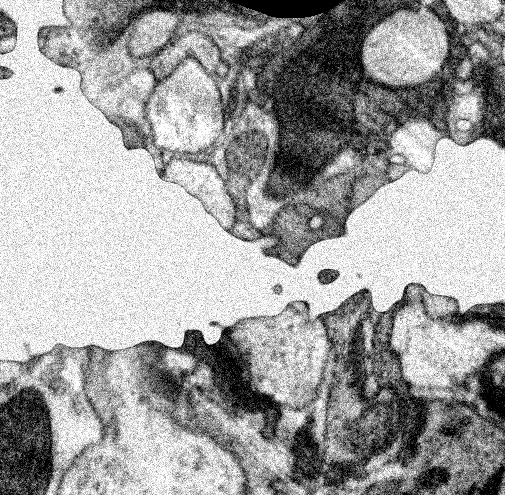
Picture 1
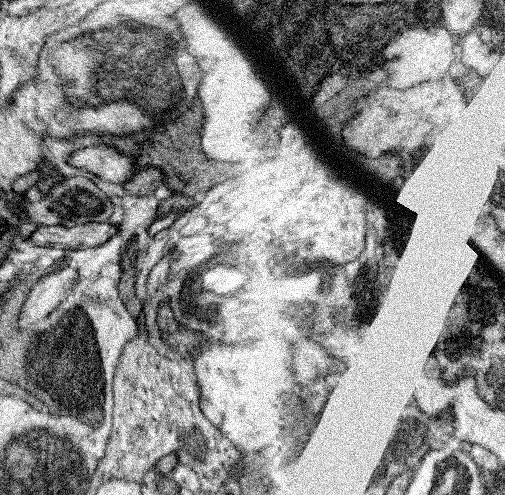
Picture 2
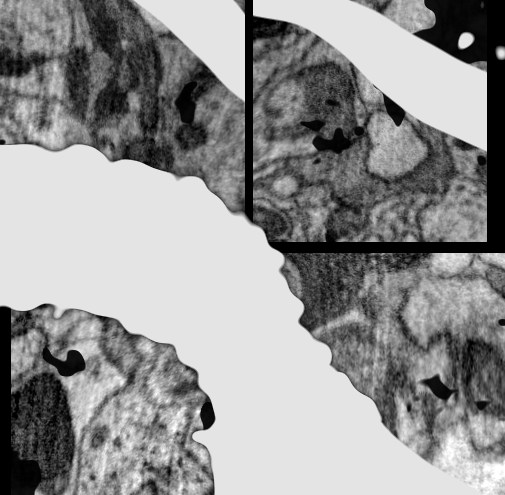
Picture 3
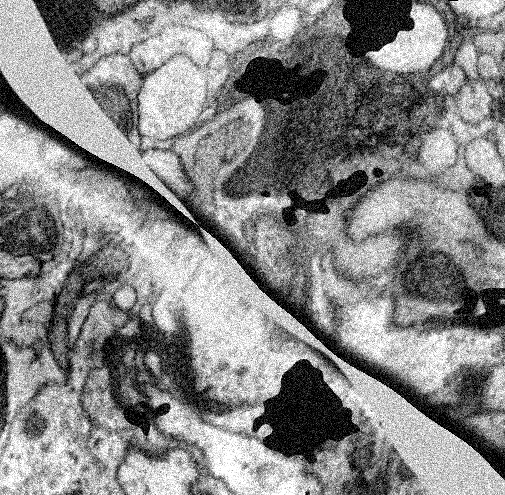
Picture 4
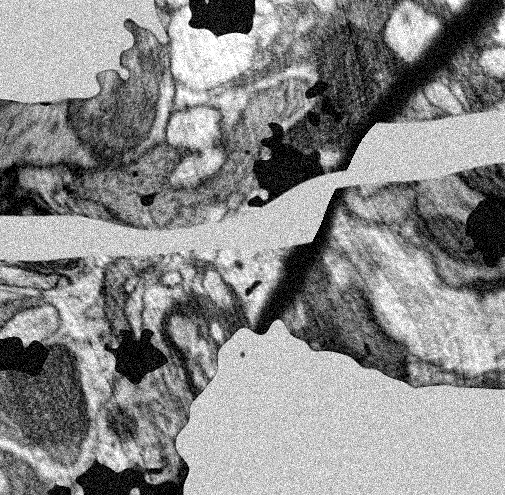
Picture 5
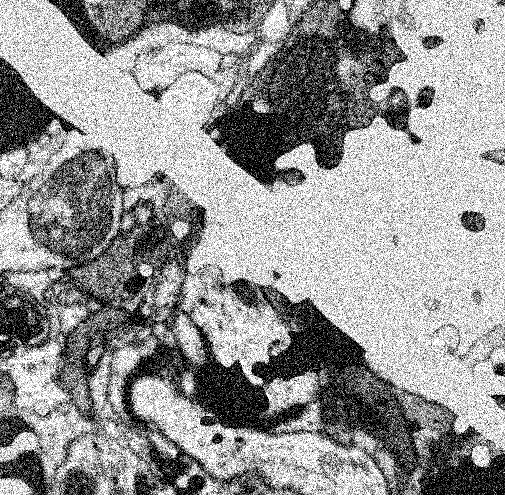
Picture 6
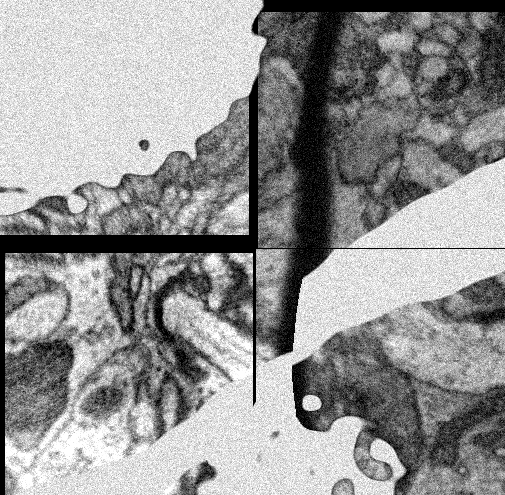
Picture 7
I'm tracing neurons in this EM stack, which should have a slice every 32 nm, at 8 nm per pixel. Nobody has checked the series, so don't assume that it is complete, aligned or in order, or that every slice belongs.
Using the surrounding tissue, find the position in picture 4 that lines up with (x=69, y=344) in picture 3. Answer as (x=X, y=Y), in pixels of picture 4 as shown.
(x=23, y=322)

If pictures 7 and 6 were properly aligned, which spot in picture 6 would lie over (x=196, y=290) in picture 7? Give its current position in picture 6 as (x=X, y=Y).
(x=171, y=367)

